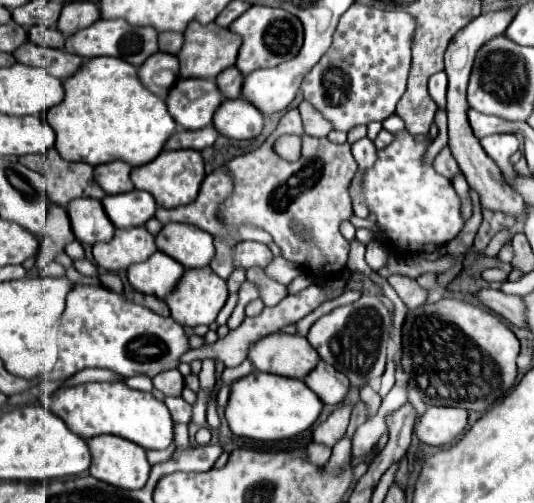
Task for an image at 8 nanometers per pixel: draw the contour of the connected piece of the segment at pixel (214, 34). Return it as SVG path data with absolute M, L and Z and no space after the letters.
M198 21L188 23L184 31L184 47L178 51L180 59L180 77L202 77L202 79L214 79L224 69L232 67L236 63L236 55L240 49L240 37L234 35L230 29L218 27L216 23L200 25Z

